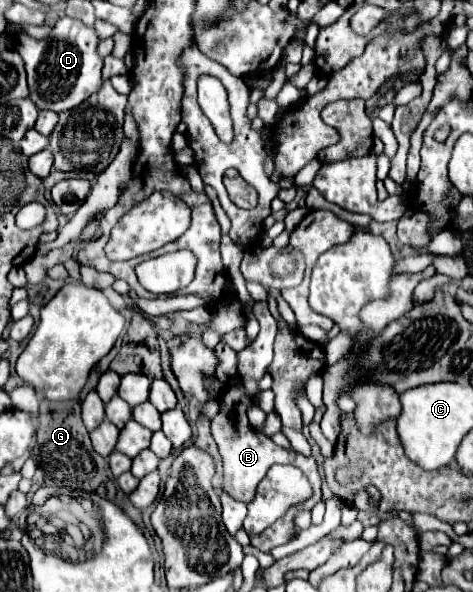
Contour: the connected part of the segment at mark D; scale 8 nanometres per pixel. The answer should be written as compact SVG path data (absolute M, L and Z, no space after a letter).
M61 18L49 38L35 40L27 34L17 36L17 52L25 60L29 98L39 110L67 112L85 102L93 92L101 88L101 68L103 60L97 56L97 32L85 26L81 20Z

